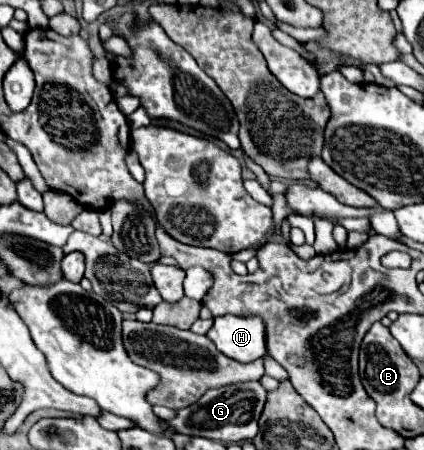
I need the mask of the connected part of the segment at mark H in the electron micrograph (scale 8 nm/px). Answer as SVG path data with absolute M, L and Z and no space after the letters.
M235 315L215 317L207 337L215 343L215 347L223 355L239 363L251 363L267 353L265 327L259 317L235 317Z

